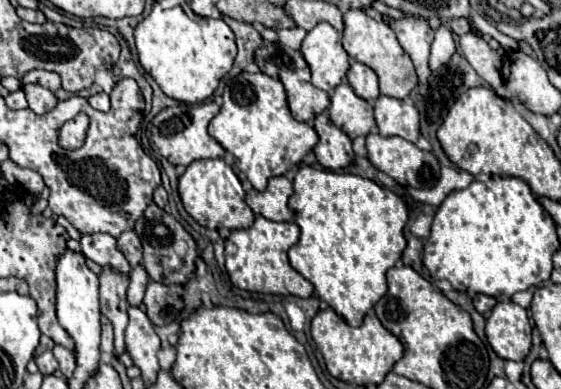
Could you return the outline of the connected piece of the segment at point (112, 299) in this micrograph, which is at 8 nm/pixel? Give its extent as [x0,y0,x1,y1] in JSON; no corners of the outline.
[100,268,128,356]

